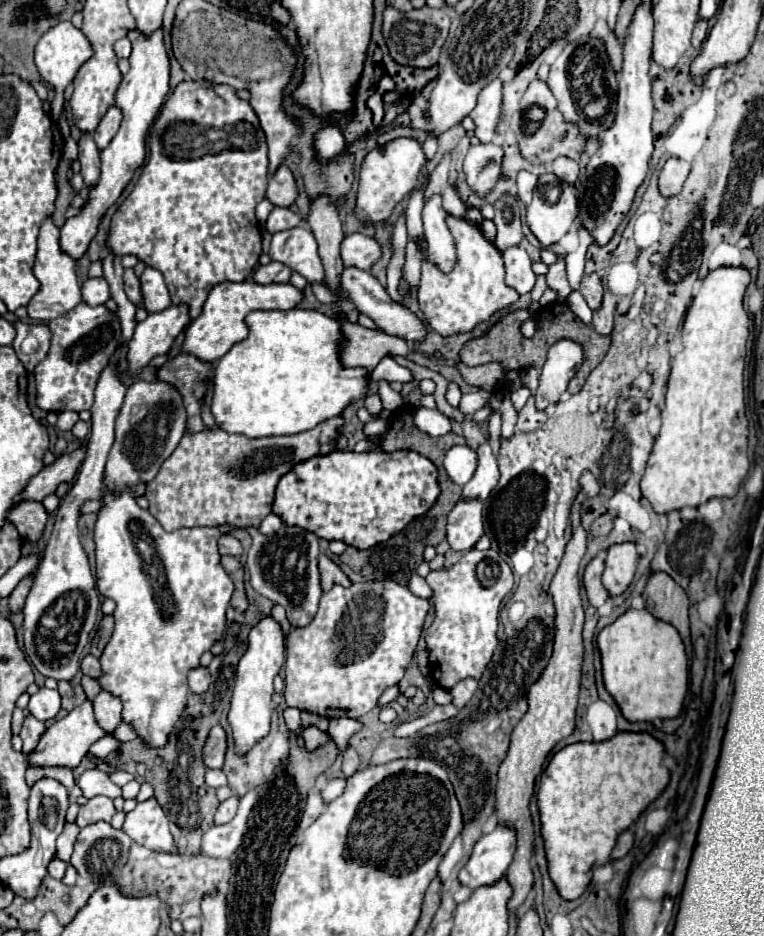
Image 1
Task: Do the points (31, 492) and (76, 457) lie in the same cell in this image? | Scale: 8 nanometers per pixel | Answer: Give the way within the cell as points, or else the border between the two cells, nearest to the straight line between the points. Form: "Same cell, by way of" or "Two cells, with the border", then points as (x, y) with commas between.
Same cell, by way of (43, 485), (56, 472)

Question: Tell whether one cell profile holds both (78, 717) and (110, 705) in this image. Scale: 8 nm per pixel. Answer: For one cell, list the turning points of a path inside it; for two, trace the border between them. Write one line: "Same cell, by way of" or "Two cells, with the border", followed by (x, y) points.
Two cells, with the border (102, 691), (92, 699), (93, 712), (97, 724), (109, 734)

